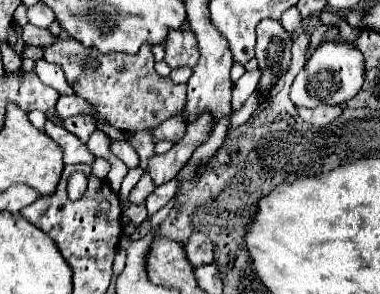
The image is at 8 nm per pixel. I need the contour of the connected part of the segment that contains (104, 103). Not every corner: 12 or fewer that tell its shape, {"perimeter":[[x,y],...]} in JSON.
{"perimeter":[[74,37],[44,47],[74,93],[122,131],[184,111],[186,85]]}

